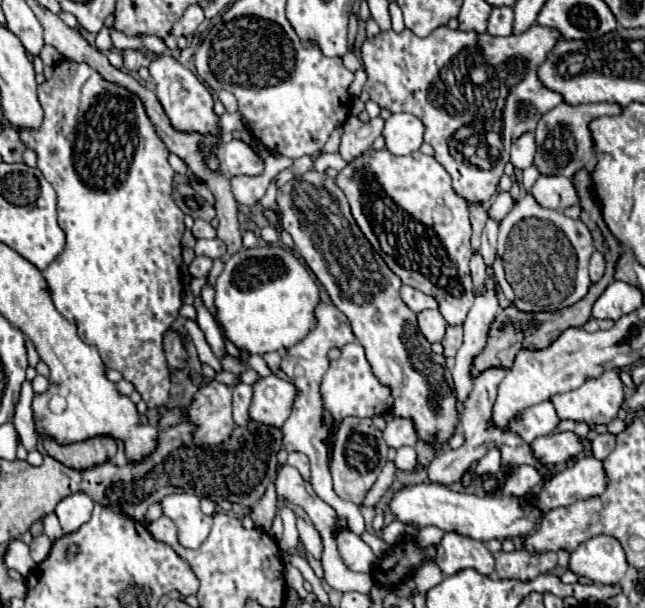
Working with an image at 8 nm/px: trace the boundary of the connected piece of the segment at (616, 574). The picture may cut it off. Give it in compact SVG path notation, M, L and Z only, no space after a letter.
M594 536L570 554L570 570L598 584L618 584L628 570L622 544L614 536Z

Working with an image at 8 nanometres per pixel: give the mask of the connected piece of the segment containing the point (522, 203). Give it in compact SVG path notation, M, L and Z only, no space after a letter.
M524 194L520 200L514 202L510 214L500 222L500 240L506 240L506 250L502 258L494 262L496 280L504 296L522 312L550 312L560 310L566 306L576 304L582 300L590 288L588 278L588 262L594 252L594 242L590 230L582 220L572 220L562 212L548 210L540 206L532 194Z

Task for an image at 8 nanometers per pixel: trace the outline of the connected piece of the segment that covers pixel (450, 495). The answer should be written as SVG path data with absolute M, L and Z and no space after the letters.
M406 484L406 486L402 486L400 490L394 492L394 496L390 498L388 506L390 506L390 512L392 512L394 520L398 520L398 522L402 522L402 524L410 524L410 526L414 526L416 530L422 530L422 528L426 528L426 526L436 526L436 528L440 528L440 530L444 530L444 532L456 532L456 534L462 534L462 536L468 536L468 538L474 538L474 540L494 540L494 538L496 538L496 540L506 540L506 538L522 536L522 534L530 532L530 530L534 528L536 520L542 516L536 506L528 506L528 500L526 500L526 506L520 506L520 500L518 500L516 496L482 496L482 498L480 498L480 496L472 496L472 494L466 494L466 492L454 492L454 490L450 490L450 488L446 488L446 486L438 486L438 484Z

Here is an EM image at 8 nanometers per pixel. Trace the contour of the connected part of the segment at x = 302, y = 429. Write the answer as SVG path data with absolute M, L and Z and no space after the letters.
M320 302L314 310L316 316L316 328L298 344L294 344L292 348L286 350L286 354L282 356L282 364L280 368L294 380L294 386L298 388L298 396L294 402L290 417L286 420L286 424L282 426L284 432L284 448L288 452L304 452L310 458L310 466L312 466L312 486L316 490L316 494L330 504L336 514L340 518L346 518L346 524L352 532L356 532L358 536L366 532L364 526L364 518L360 512L360 506L346 502L342 498L338 498L332 490L332 478L330 478L330 470L328 470L328 436L330 436L330 427L333 425L334 420L329 412L324 408L318 386L322 376L326 374L330 360L328 360L328 350L334 346L346 346L350 342L354 342L354 334L350 328L348 318L334 306L334 304L324 304Z

